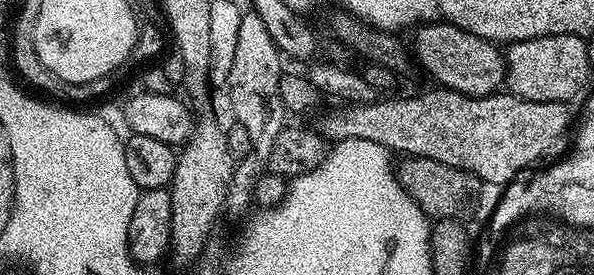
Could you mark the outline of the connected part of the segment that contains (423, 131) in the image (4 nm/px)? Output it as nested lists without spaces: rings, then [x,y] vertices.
[[[433,89],[437,91],[425,91],[422,95],[413,95],[410,99],[395,99],[396,97],[381,97],[375,103],[354,103],[352,105],[337,105],[334,111],[329,111],[321,119],[319,133],[327,141],[336,141],[338,139],[366,139],[375,141],[379,145],[389,148],[390,152],[397,153],[401,151],[402,156],[417,156],[419,158],[431,158],[433,161],[442,162],[443,165],[457,167],[459,170],[469,171],[477,176],[482,184],[486,185],[506,185],[512,183],[521,174],[524,167],[529,167],[532,163],[537,163],[540,159],[543,161],[557,161],[561,159],[571,147],[571,131],[569,133],[569,107],[564,102],[544,103],[543,101],[531,101],[521,99],[520,96],[512,93],[494,93],[484,95],[483,97],[471,97],[458,91],[446,91],[444,89]]]

